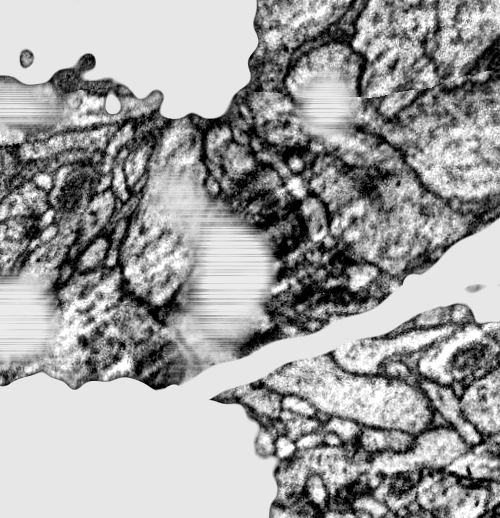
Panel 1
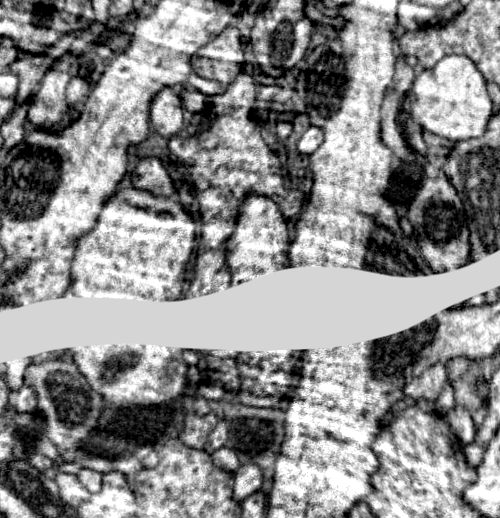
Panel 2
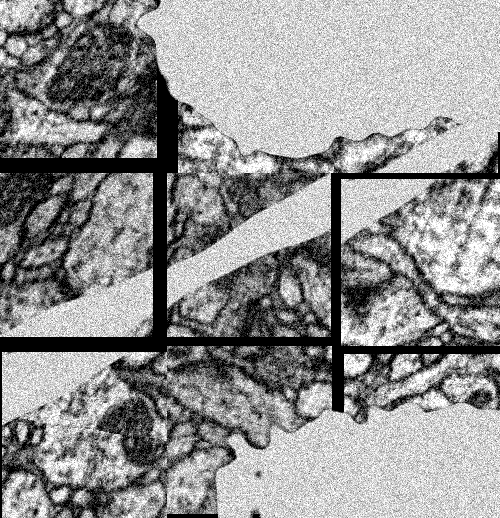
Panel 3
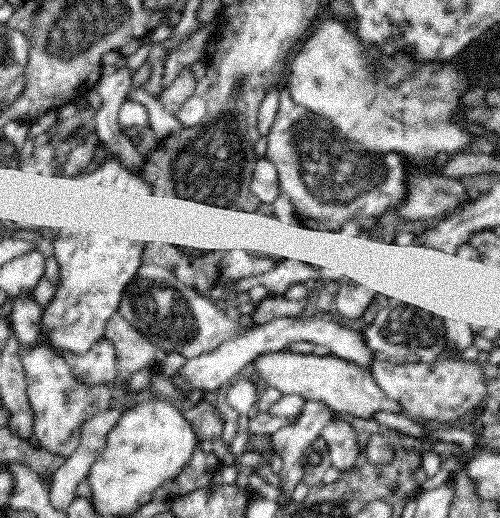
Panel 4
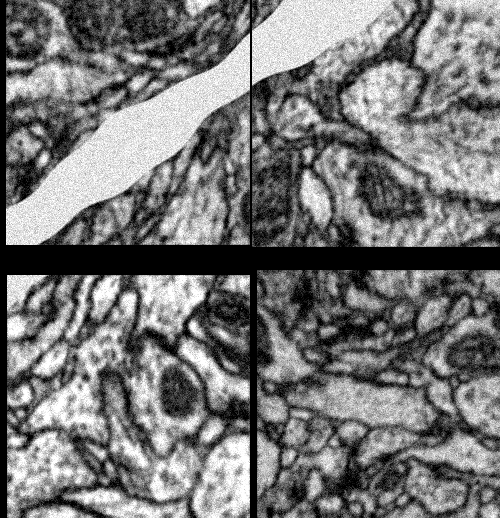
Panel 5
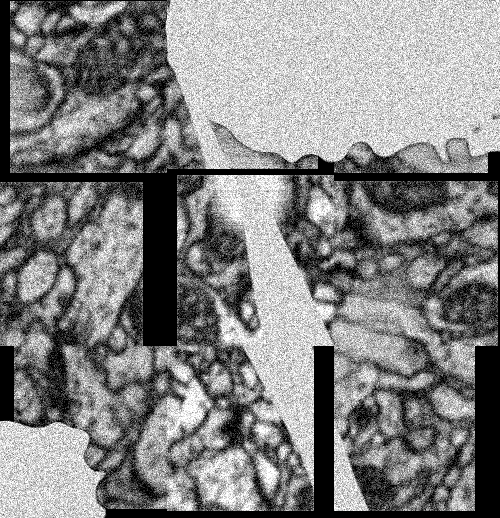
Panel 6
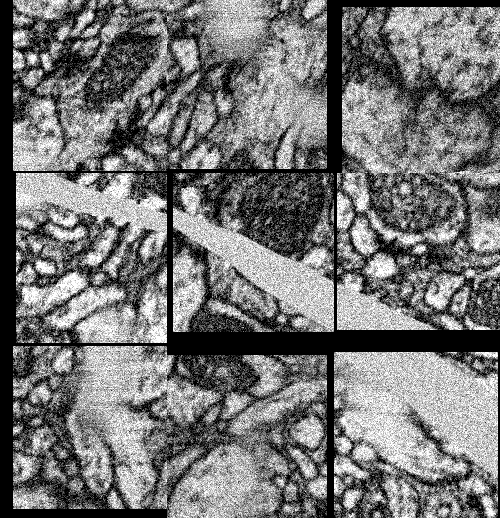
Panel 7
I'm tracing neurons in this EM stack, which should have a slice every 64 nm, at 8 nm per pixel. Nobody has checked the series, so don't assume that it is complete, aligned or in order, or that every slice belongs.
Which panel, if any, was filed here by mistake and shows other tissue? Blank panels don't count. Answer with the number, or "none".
2

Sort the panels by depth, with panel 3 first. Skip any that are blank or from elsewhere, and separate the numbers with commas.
3, 1, 5, 6, 4, 7

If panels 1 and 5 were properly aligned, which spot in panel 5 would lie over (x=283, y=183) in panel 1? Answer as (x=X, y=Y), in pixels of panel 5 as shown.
(x=292, y=173)

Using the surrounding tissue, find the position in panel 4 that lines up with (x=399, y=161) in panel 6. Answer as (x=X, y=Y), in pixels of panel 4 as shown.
(x=349, y=141)

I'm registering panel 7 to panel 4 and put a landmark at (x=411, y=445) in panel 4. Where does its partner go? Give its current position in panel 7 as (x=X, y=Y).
(x=471, y=503)

